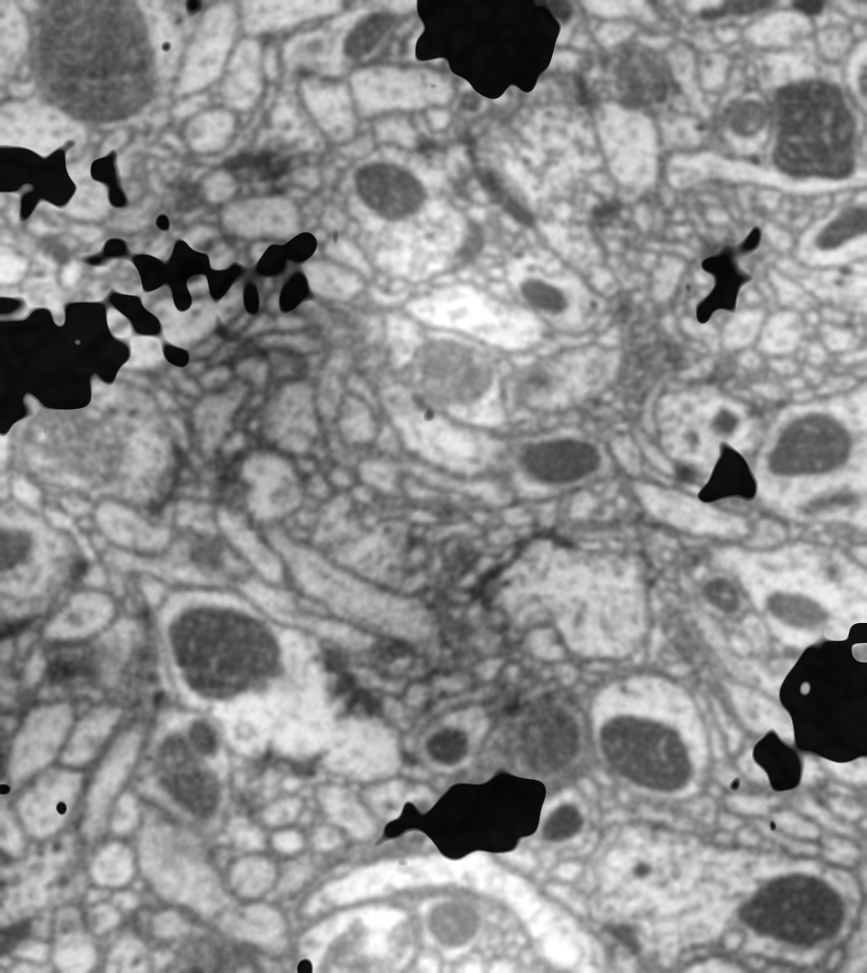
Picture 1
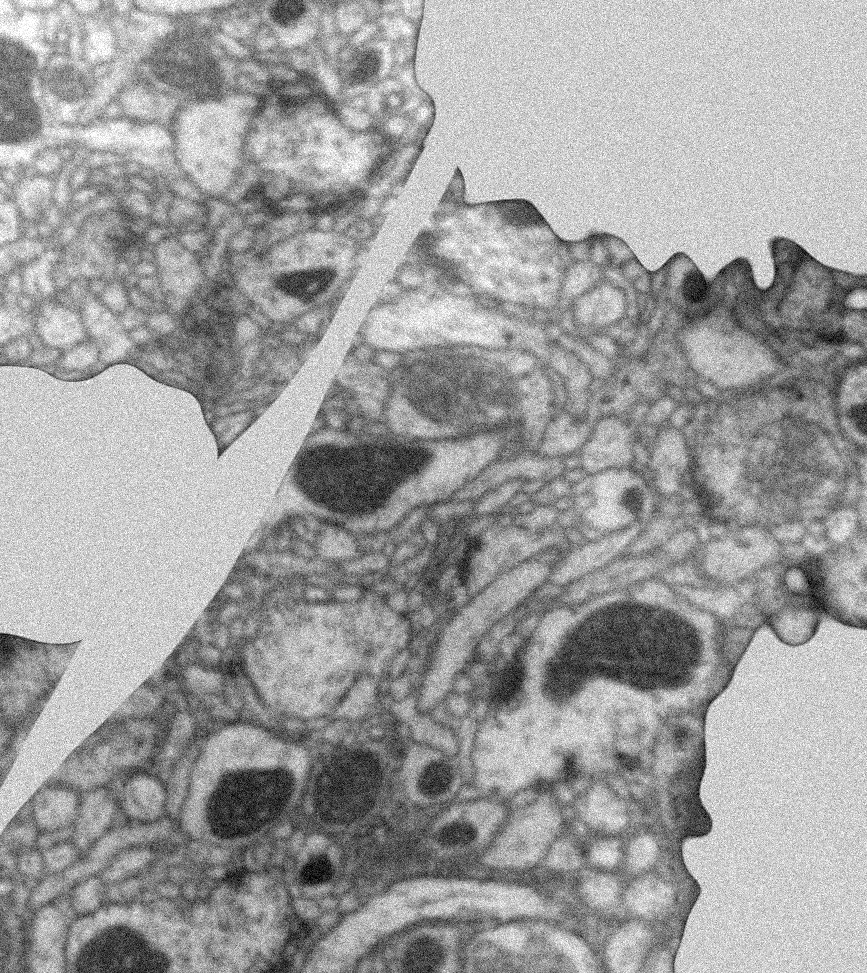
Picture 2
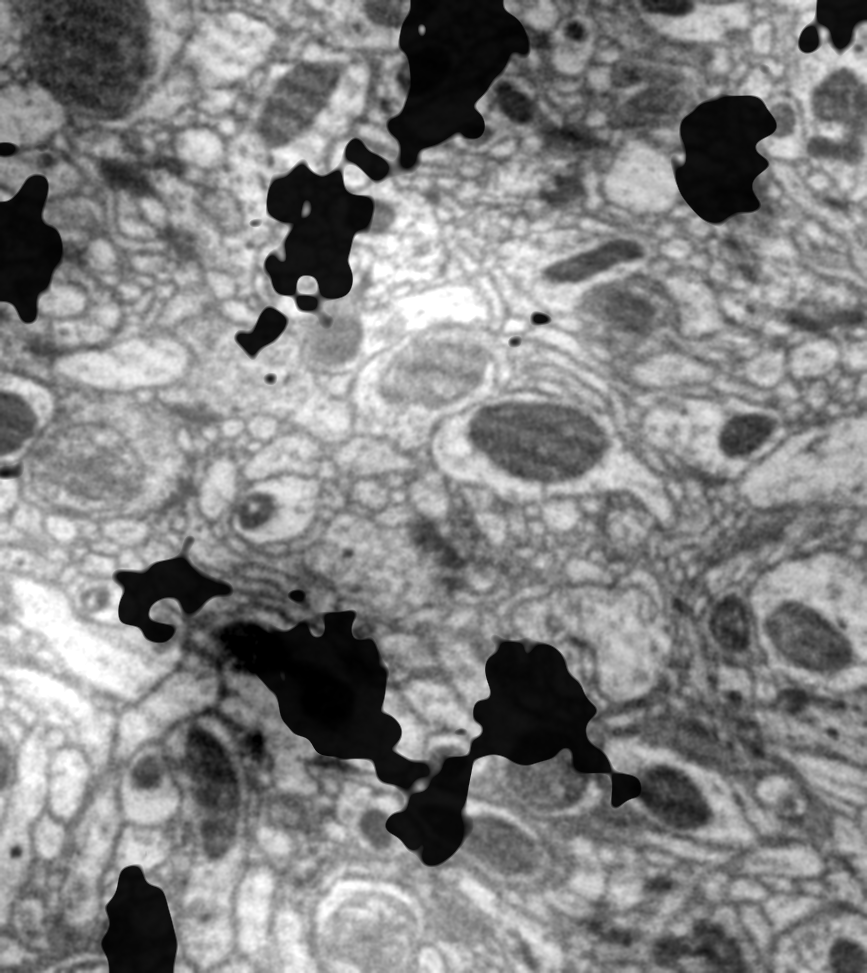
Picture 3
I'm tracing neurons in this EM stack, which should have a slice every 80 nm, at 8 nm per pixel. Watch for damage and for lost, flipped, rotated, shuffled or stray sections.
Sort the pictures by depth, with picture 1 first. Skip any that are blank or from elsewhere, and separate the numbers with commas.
1, 2, 3

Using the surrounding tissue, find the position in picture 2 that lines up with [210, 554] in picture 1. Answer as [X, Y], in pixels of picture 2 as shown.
[662, 552]

